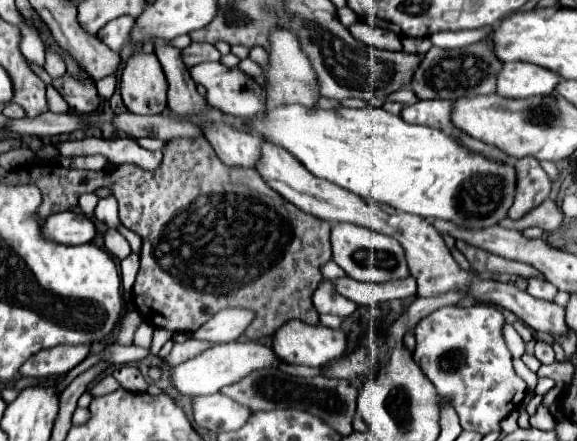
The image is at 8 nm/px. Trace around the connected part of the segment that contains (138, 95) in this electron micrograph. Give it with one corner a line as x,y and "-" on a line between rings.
136,53
122,69
120,93
126,109
138,115
156,115
166,109
168,83
154,55

